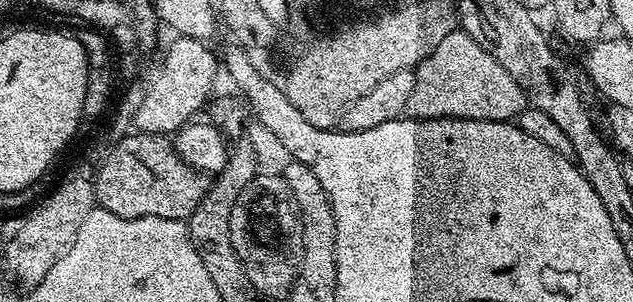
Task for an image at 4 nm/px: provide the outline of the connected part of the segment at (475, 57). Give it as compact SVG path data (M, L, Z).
M457 31L446 35L438 47L415 66L416 82L406 108L407 116L419 120L435 117L463 117L466 121L506 121L519 118L526 108L524 89L468 33Z

